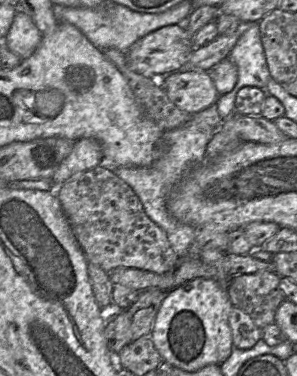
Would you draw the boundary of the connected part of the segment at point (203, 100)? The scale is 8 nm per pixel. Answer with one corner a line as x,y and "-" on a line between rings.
175,71
160,79
160,85
179,109
192,114
215,104
221,96
205,71

